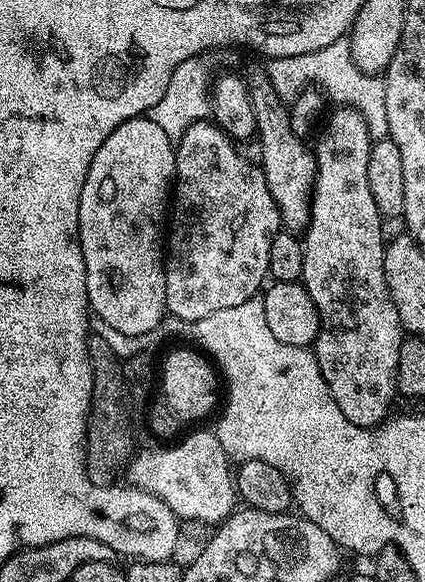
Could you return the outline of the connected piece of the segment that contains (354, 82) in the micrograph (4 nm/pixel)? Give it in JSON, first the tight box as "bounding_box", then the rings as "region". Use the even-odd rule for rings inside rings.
{"bounding_box":[269,40,389,142],"region":[[[350,40],[329,43],[329,47],[321,47],[321,51],[309,51],[309,55],[276,57],[270,65],[269,76],[280,97],[295,99],[308,87],[314,87],[325,95],[328,102],[336,101],[336,106],[355,109],[363,114],[372,142],[382,141],[388,136],[389,115],[385,115],[384,78],[361,71],[357,67],[357,63],[351,58]]]}

